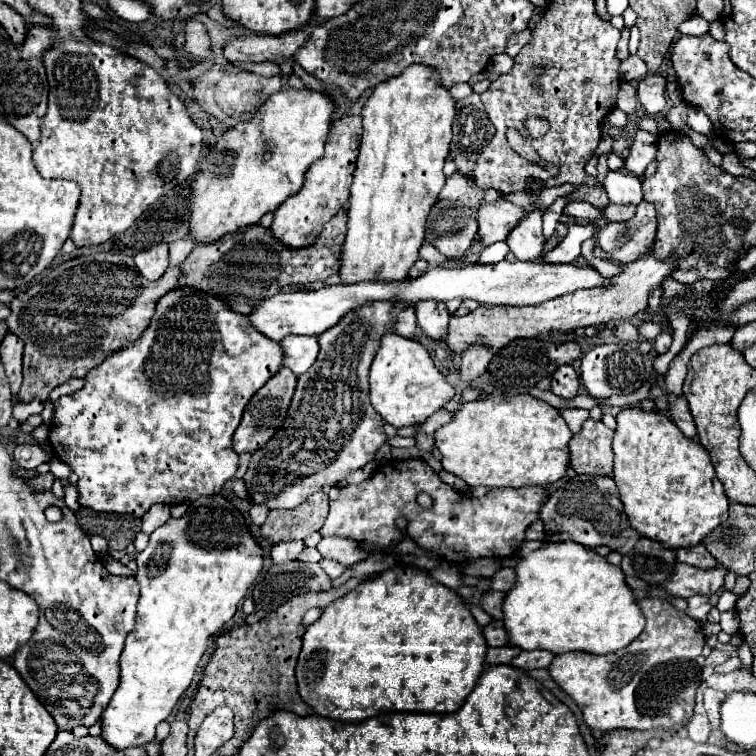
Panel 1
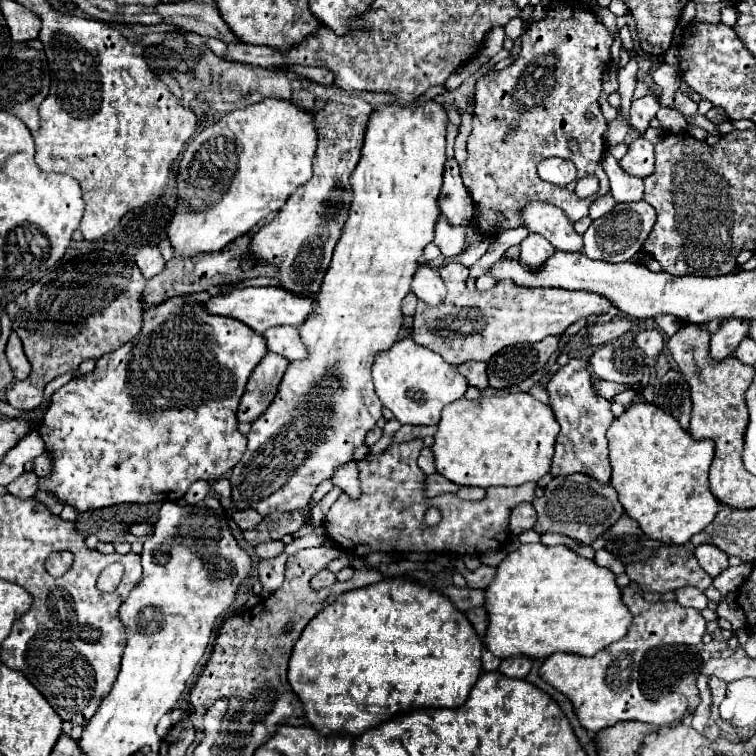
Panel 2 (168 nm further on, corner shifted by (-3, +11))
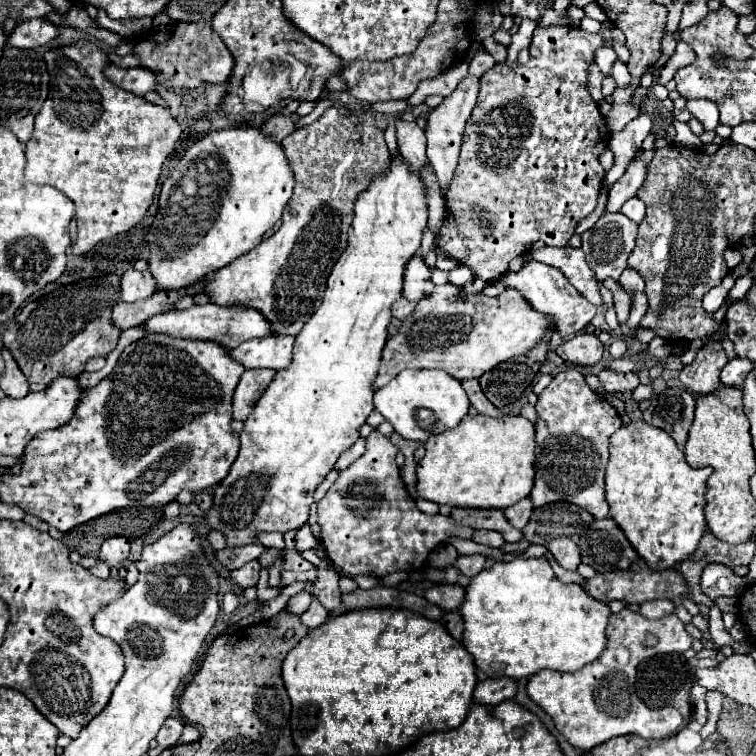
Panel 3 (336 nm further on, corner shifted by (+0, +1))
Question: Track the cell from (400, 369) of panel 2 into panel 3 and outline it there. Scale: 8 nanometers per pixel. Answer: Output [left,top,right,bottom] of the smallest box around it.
[375,369,469,443]

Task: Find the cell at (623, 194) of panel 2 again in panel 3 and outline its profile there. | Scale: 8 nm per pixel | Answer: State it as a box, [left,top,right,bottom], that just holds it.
[621,197,645,223]

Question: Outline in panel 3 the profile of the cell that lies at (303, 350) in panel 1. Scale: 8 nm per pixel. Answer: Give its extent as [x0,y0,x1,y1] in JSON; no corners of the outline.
[229,335,294,371]

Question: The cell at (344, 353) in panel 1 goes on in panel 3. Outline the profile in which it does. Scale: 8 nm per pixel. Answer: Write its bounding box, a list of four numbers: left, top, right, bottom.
[205,155,427,547]

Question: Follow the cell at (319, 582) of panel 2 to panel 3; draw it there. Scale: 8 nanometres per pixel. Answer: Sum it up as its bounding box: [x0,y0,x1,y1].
[287,591,313,615]

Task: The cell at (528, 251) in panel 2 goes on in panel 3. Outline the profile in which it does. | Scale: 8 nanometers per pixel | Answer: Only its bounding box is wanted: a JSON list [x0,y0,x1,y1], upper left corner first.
[501,259,597,337]

